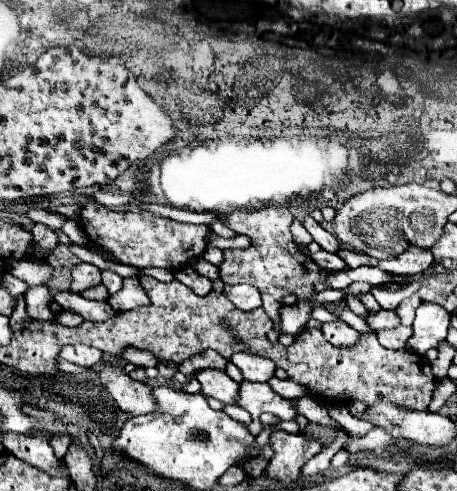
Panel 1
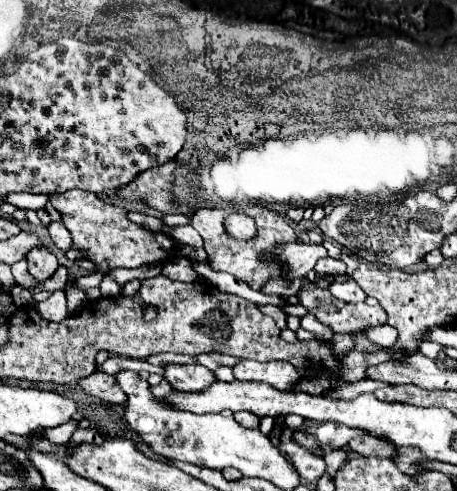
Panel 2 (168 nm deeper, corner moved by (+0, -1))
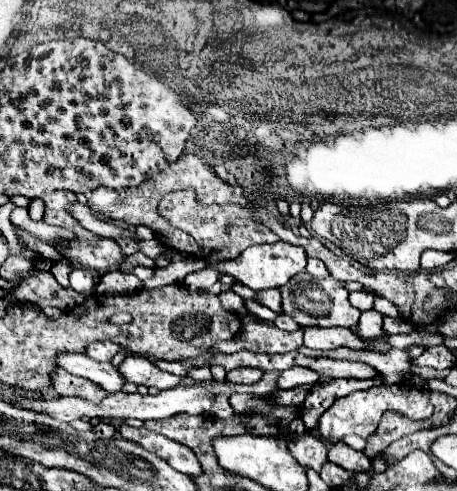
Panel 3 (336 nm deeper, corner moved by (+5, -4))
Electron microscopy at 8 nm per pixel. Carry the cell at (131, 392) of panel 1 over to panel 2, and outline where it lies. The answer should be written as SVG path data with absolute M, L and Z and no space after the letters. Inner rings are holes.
M95 371L89 377L83 377L77 381L77 385L93 397L99 397L105 403L111 405L123 405L127 401L125 393L119 389L119 385L115 385L115 377L107 375L103 371Z

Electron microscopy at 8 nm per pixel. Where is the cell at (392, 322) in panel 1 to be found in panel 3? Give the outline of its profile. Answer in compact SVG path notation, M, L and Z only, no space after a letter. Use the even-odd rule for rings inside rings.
M306 272L296 274L284 288L282 288L282 310L286 316L294 318L302 328L306 326L342 326L342 328L352 328L358 324L358 318L362 312L354 308L348 300L348 292L340 286L338 280L332 276L328 278L314 278Z

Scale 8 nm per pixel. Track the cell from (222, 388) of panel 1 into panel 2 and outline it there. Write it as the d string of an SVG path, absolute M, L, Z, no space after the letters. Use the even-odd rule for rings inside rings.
M167 363L163 365L163 369L165 369L163 379L169 381L169 385L177 391L203 391L215 381L213 371L209 371L203 365Z

